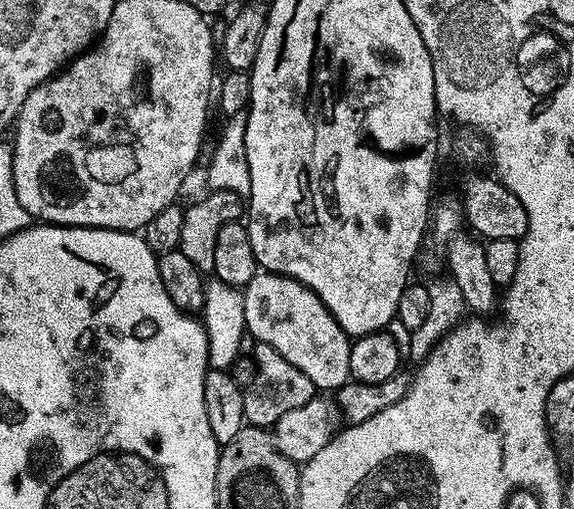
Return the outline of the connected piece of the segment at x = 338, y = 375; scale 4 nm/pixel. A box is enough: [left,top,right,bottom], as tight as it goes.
[242,271,352,390]

